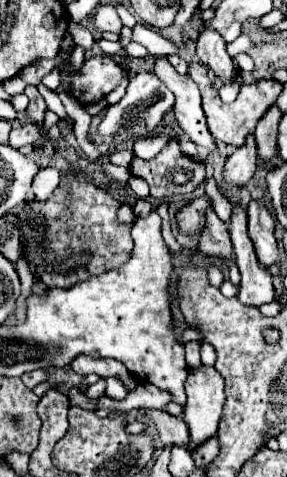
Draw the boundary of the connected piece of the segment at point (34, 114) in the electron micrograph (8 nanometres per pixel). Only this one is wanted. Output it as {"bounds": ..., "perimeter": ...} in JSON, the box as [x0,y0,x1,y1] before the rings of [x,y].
{"bounds":[25,86,47,124],"perimeter":[[[27,86],[27,88],[25,88],[25,94],[27,94],[27,98],[29,98],[29,106],[27,106],[27,110],[25,110],[25,118],[29,118],[29,120],[41,124],[43,118],[45,118],[45,112],[47,112],[47,104],[45,104],[43,96],[39,94],[37,86]]]}

